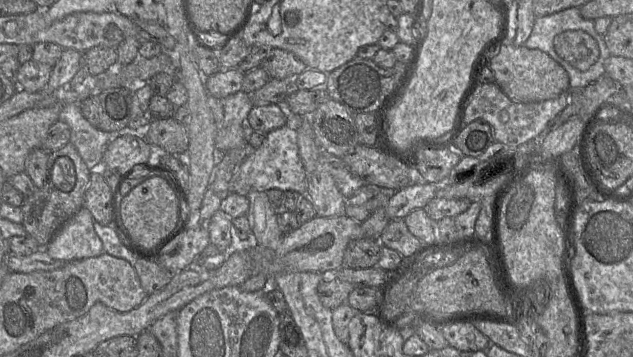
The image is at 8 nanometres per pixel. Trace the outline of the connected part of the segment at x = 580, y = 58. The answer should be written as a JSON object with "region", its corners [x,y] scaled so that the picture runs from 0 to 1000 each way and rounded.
{"region":[[[918,84],[882,95],[875,104],[874,126],[880,151],[915,199],[930,196],[948,154],[942,112]]]}

